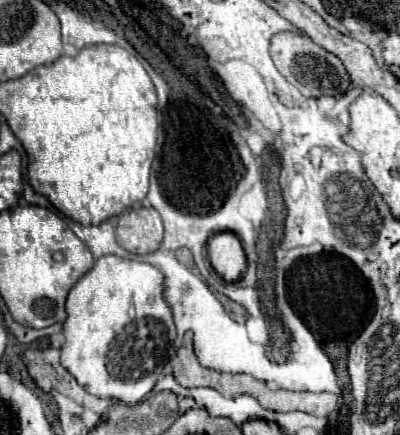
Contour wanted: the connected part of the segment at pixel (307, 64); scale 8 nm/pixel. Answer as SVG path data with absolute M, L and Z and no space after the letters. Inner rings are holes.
M292 32L276 34L272 38L272 44L270 44L270 54L272 54L272 60L274 60L276 68L280 70L280 74L290 84L294 84L304 96L314 96L314 98L324 96L324 94L336 96L336 94L348 92L348 88L350 88L350 78L348 78L348 72L346 72L344 64L334 54L316 46L304 34L302 36L292 34Z

